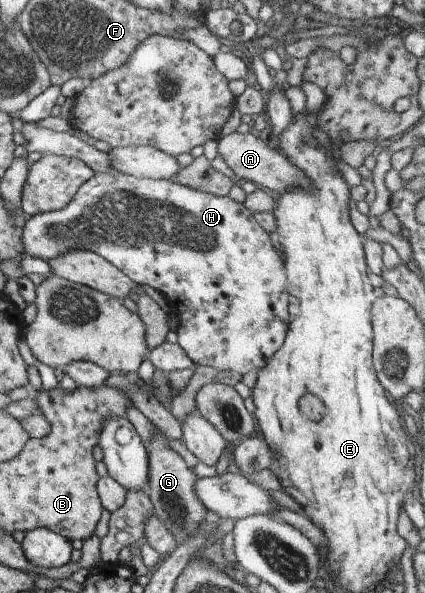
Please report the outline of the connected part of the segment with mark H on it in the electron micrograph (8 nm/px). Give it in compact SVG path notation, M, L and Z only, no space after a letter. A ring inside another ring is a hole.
M93 173L91 178L82 182L73 193L71 200L63 207L54 211L47 211L27 217L21 234L22 250L29 257L50 261L52 258L68 253L69 251L86 250L98 254L115 268L118 268L127 278L139 286L151 286L160 292L173 308L173 314L179 316L178 328L175 330L177 344L187 354L191 362L196 365L207 365L218 371L233 371L236 373L255 371L267 364L268 358L281 346L287 332L288 323L288 294L286 276L283 272L282 260L278 252L269 243L273 236L265 233L253 219L253 215L241 204L229 197L216 197L203 191L175 183L168 179L144 179L124 175L123 173Z

